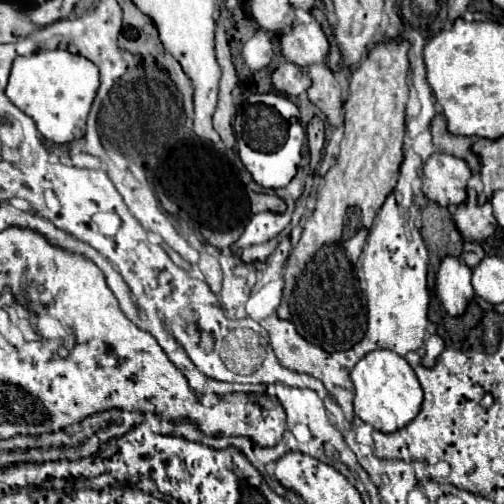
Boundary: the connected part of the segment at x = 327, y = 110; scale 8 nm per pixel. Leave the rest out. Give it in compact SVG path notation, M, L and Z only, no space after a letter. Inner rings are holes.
M312 64L308 68L308 76L312 80L312 86L308 88L310 102L324 112L330 126L340 126L344 122L342 96L340 84L334 78L332 70L326 64Z

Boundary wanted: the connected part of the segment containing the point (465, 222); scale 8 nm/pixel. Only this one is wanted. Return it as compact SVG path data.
M468 190L466 202L458 204L454 212L454 222L462 238L474 242L484 242L486 238L494 236L498 230L498 222L492 216L490 202L488 202L488 222L486 222L486 204L484 206L478 204L477 193L474 190Z

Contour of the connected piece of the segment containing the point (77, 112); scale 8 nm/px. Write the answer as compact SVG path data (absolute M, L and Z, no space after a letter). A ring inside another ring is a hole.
M46 50L32 56L18 56L14 60L6 96L16 108L34 120L38 132L48 142L66 144L80 140L86 134L86 118L98 86L98 68L94 62L66 50Z

